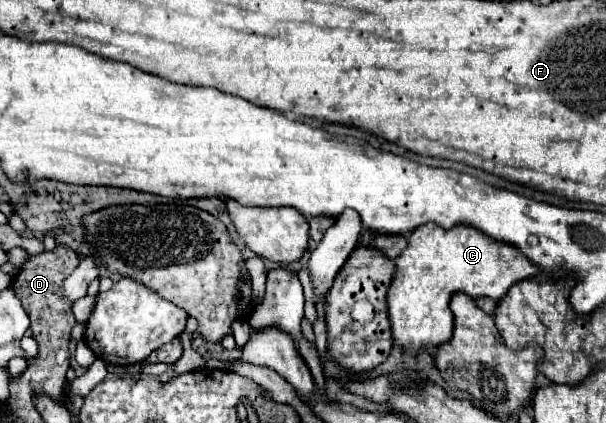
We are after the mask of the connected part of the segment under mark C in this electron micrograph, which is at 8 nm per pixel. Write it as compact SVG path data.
M422 224L416 230L408 234L408 246L406 250L396 258L396 272L392 276L392 282L386 292L386 304L388 304L388 318L390 318L390 330L392 340L402 348L402 364L404 374L412 376L416 372L416 358L430 346L436 348L438 344L446 344L452 338L452 310L450 310L450 298L456 292L464 292L470 298L492 298L500 300L506 296L510 286L514 286L520 280L536 276L540 270L528 262L528 258L518 252L514 246L496 242L476 228L470 226L454 226L450 230L444 230L436 224Z

